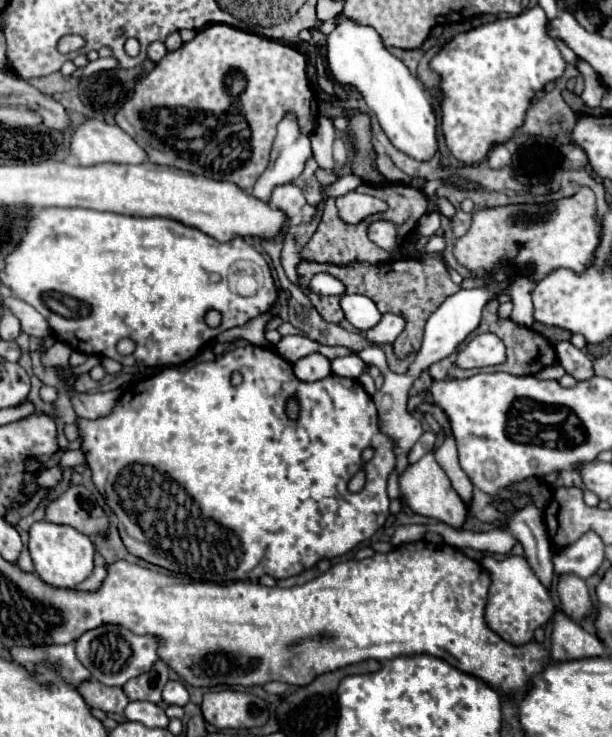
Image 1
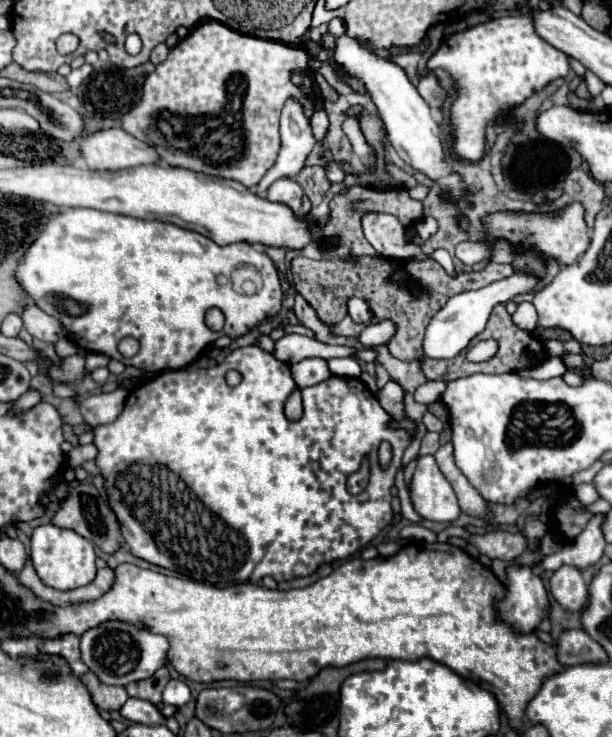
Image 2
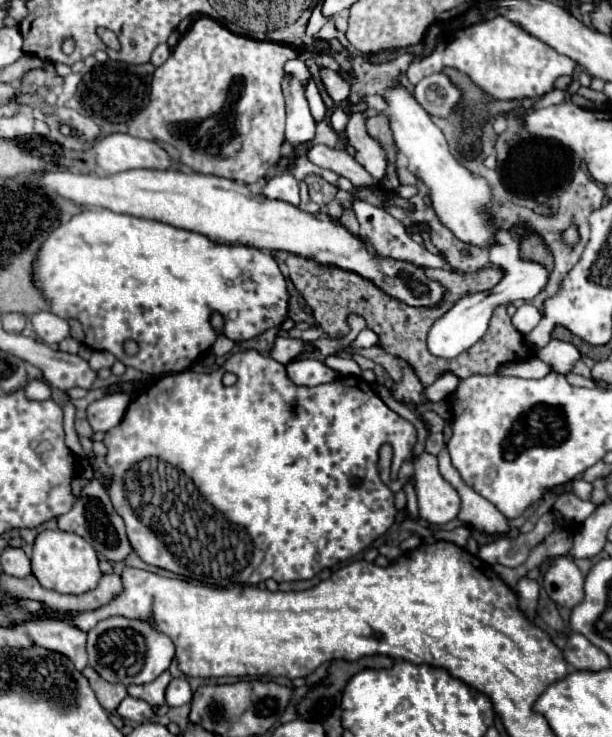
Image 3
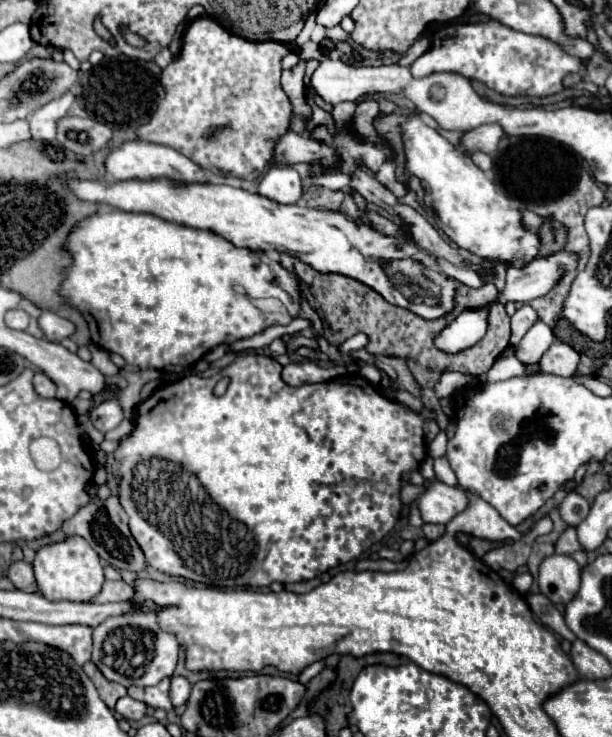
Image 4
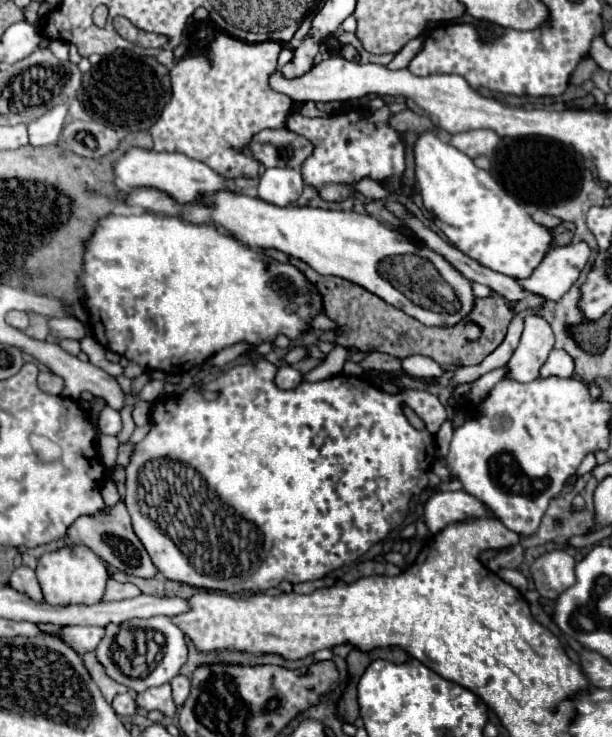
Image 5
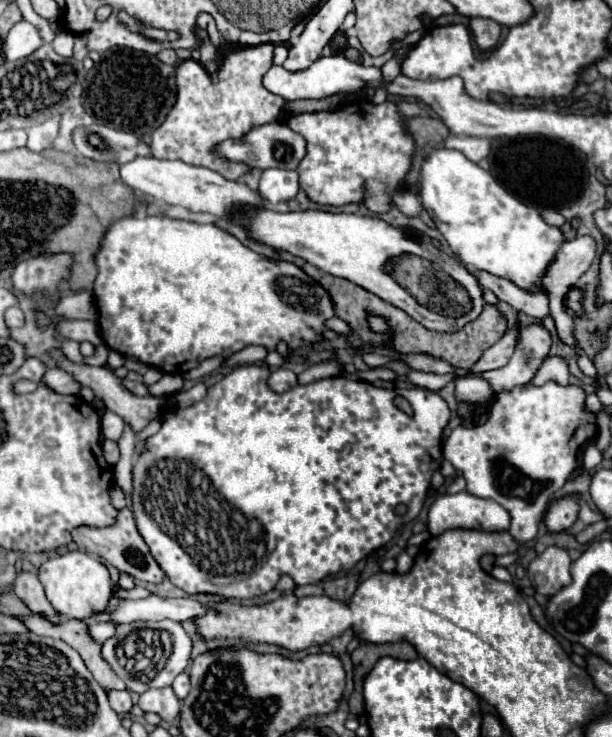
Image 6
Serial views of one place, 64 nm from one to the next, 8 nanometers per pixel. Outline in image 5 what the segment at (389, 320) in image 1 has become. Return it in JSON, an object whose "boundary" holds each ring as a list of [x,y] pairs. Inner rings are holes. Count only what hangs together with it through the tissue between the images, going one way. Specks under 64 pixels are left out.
{"boundary":[[[336,346],[316,368],[312,368],[310,372],[304,374],[304,380],[306,380],[306,382],[318,382],[318,380],[336,376],[338,370],[342,370],[342,366],[344,366],[344,356],[346,356],[344,348]]]}

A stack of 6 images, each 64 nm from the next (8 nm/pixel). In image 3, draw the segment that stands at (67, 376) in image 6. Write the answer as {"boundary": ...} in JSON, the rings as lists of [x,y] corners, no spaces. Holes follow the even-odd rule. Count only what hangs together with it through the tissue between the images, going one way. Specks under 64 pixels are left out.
{"boundary":[[[32,378],[28,384],[28,398],[48,400],[48,398],[52,398],[52,388],[48,386],[48,382],[44,382],[40,378]]]}

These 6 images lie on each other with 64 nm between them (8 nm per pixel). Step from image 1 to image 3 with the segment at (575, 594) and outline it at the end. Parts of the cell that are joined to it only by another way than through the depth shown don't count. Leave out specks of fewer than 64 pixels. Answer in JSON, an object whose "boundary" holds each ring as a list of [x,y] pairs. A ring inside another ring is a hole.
{"boundary":[[[556,556],[550,560],[548,570],[544,572],[544,590],[546,594],[564,608],[574,608],[584,598],[584,576],[568,556]]]}

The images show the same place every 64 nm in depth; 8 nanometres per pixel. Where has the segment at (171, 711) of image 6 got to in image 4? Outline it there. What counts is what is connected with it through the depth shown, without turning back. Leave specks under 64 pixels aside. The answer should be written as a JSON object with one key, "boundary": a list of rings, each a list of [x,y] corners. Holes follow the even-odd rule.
{"boundary":[[[164,678],[160,684],[150,686],[150,688],[128,688],[128,694],[140,702],[144,702],[150,708],[162,708],[170,712],[174,706],[170,702],[170,678]]]}

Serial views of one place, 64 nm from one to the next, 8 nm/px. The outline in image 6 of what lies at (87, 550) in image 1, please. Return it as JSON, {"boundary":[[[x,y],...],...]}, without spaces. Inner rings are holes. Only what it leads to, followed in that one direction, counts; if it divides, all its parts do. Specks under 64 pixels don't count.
{"boundary":[[[68,552],[44,562],[38,578],[46,590],[48,602],[56,608],[58,614],[68,620],[84,620],[92,614],[104,612],[110,606],[114,586],[110,580],[110,572],[104,564],[90,558],[86,552]]]}

